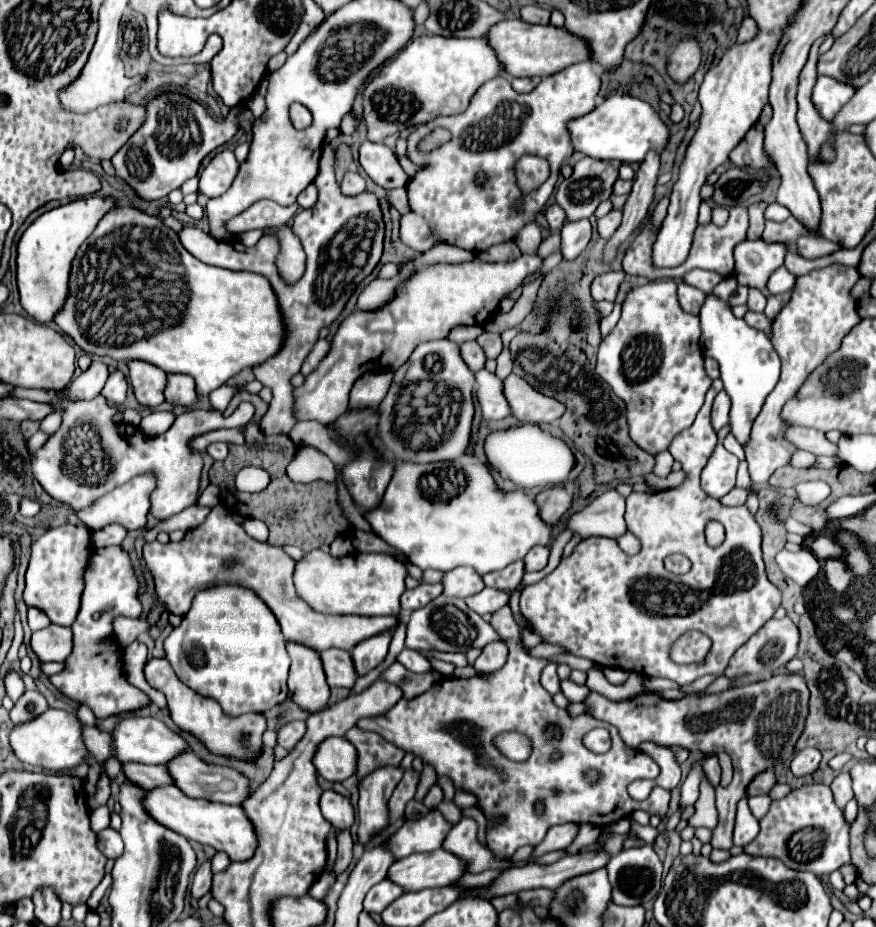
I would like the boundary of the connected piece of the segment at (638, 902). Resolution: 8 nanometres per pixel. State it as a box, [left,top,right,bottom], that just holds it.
[607,817,663,906]

